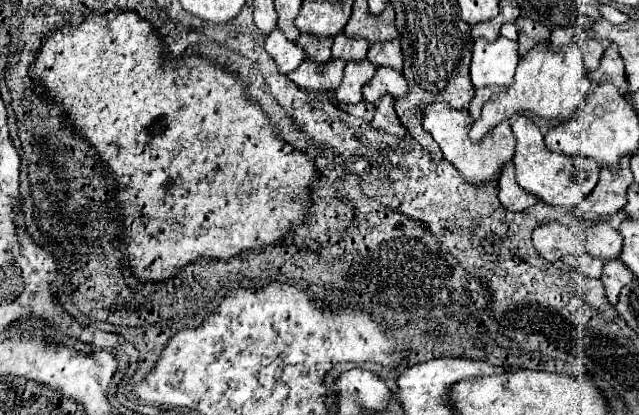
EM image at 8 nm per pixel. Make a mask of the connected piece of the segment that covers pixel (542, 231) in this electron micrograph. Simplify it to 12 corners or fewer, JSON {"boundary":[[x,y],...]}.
{"boundary":[[558,222],[532,234],[536,252],[548,262],[584,252],[576,234]]}

